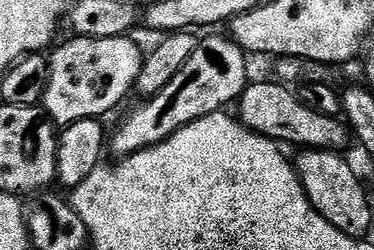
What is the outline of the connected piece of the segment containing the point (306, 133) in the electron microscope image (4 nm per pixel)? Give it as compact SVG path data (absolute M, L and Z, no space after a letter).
M278 80L271 82L252 81L243 95L237 100L237 117L244 126L274 142L288 144L292 142L298 148L312 150L346 151L347 145L352 145L353 135L339 118L321 116L321 112L313 112L306 106L294 89L288 88Z

